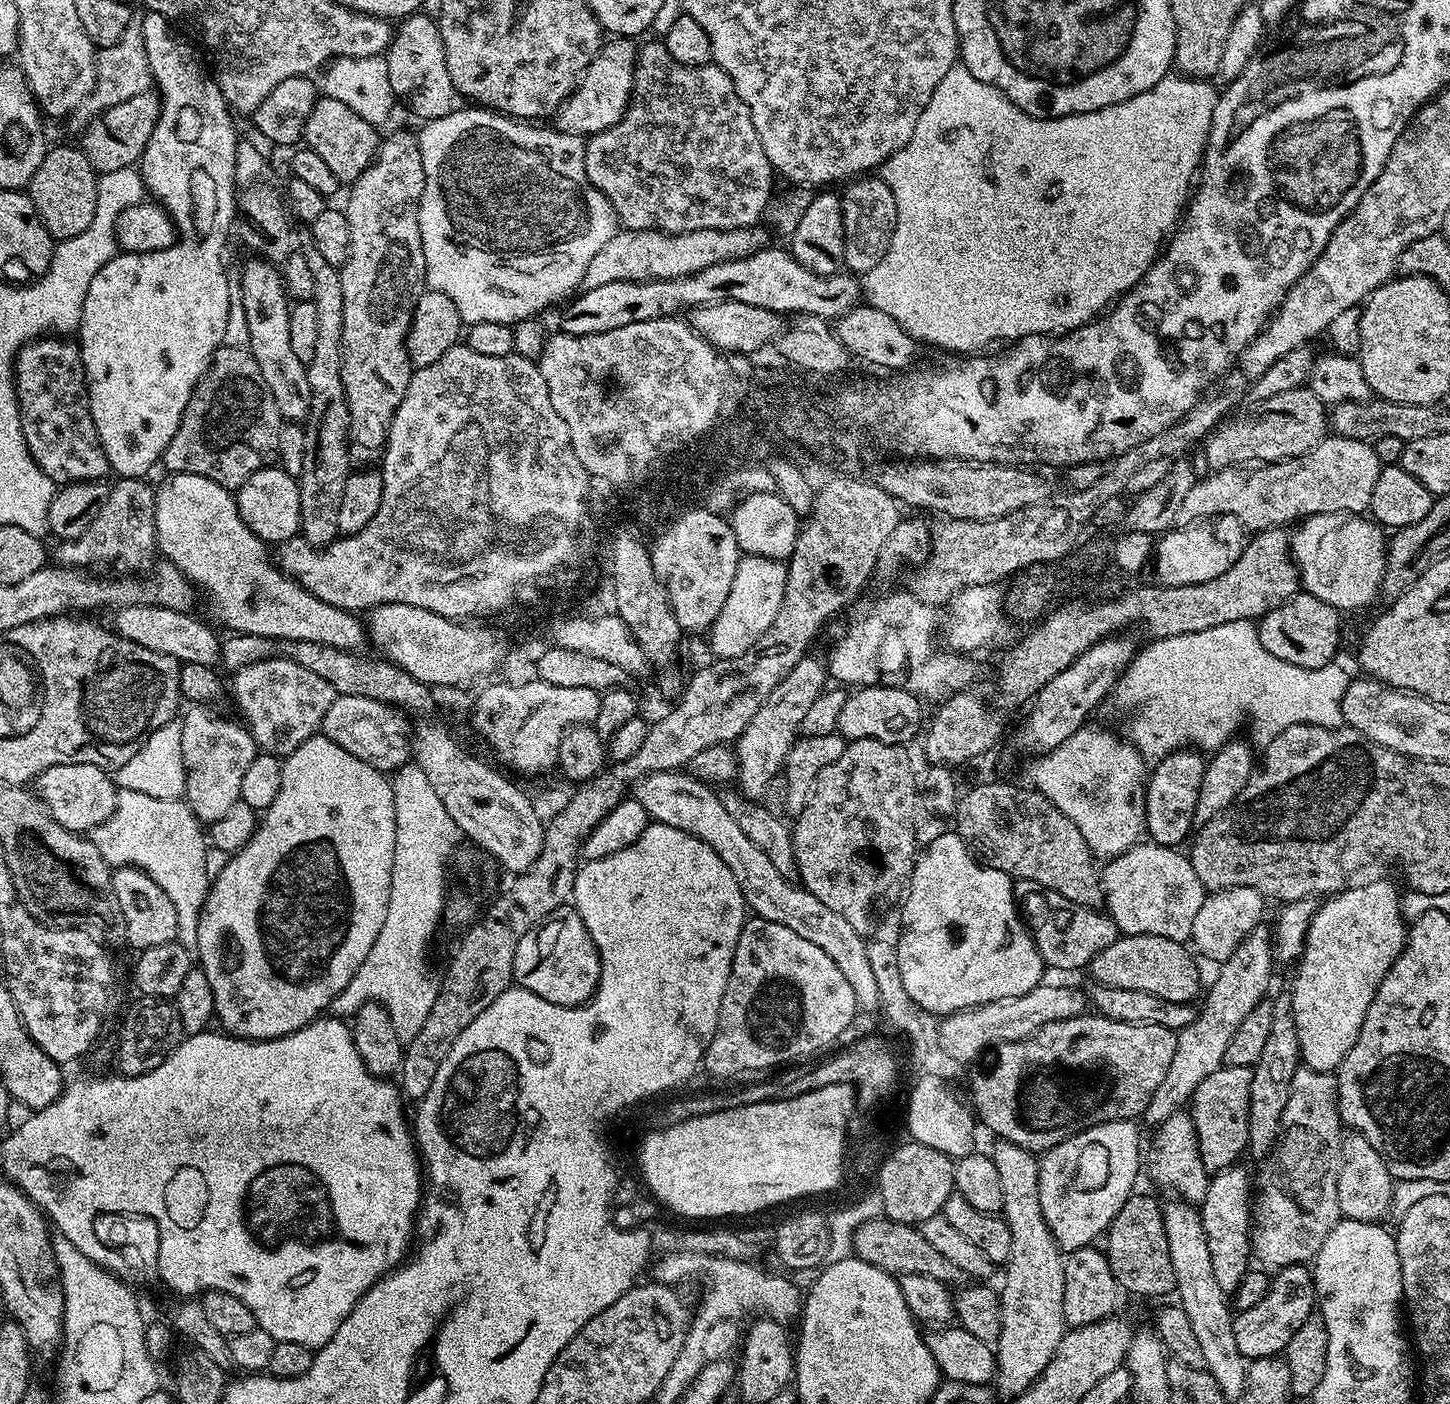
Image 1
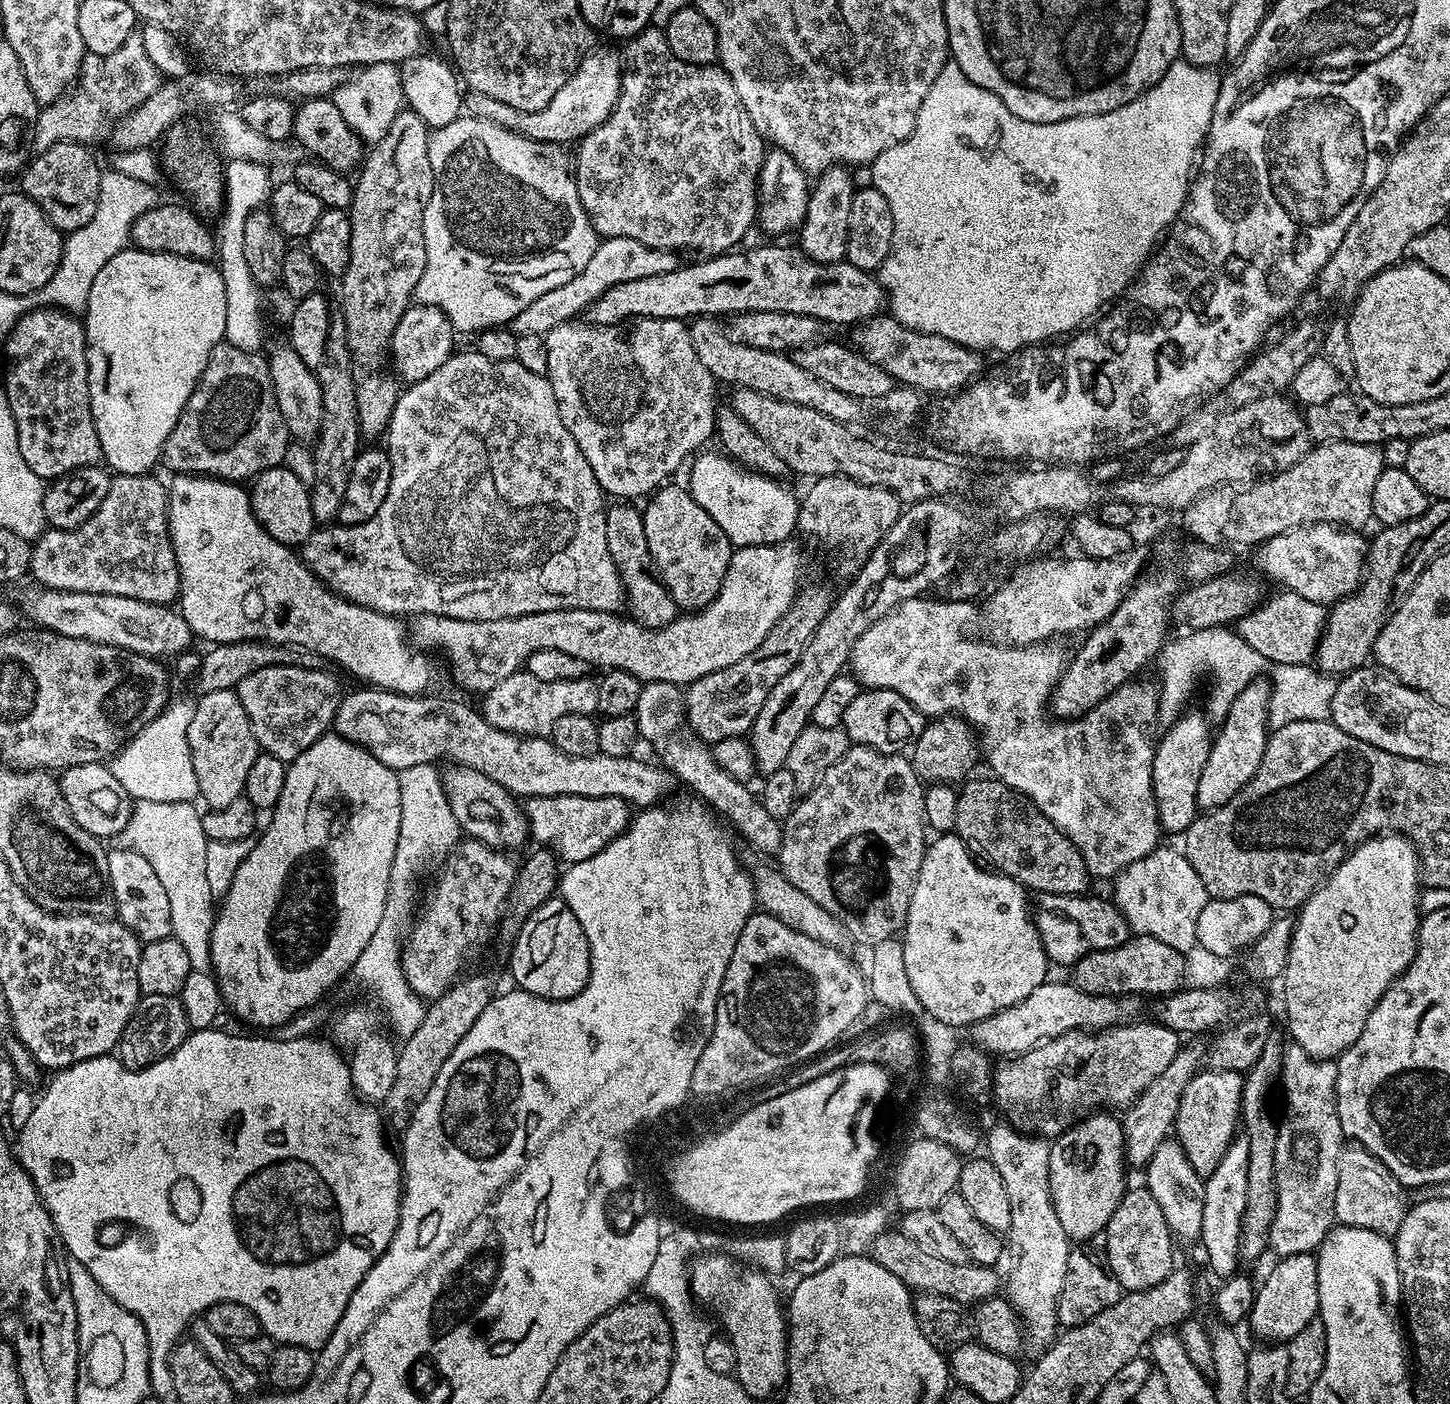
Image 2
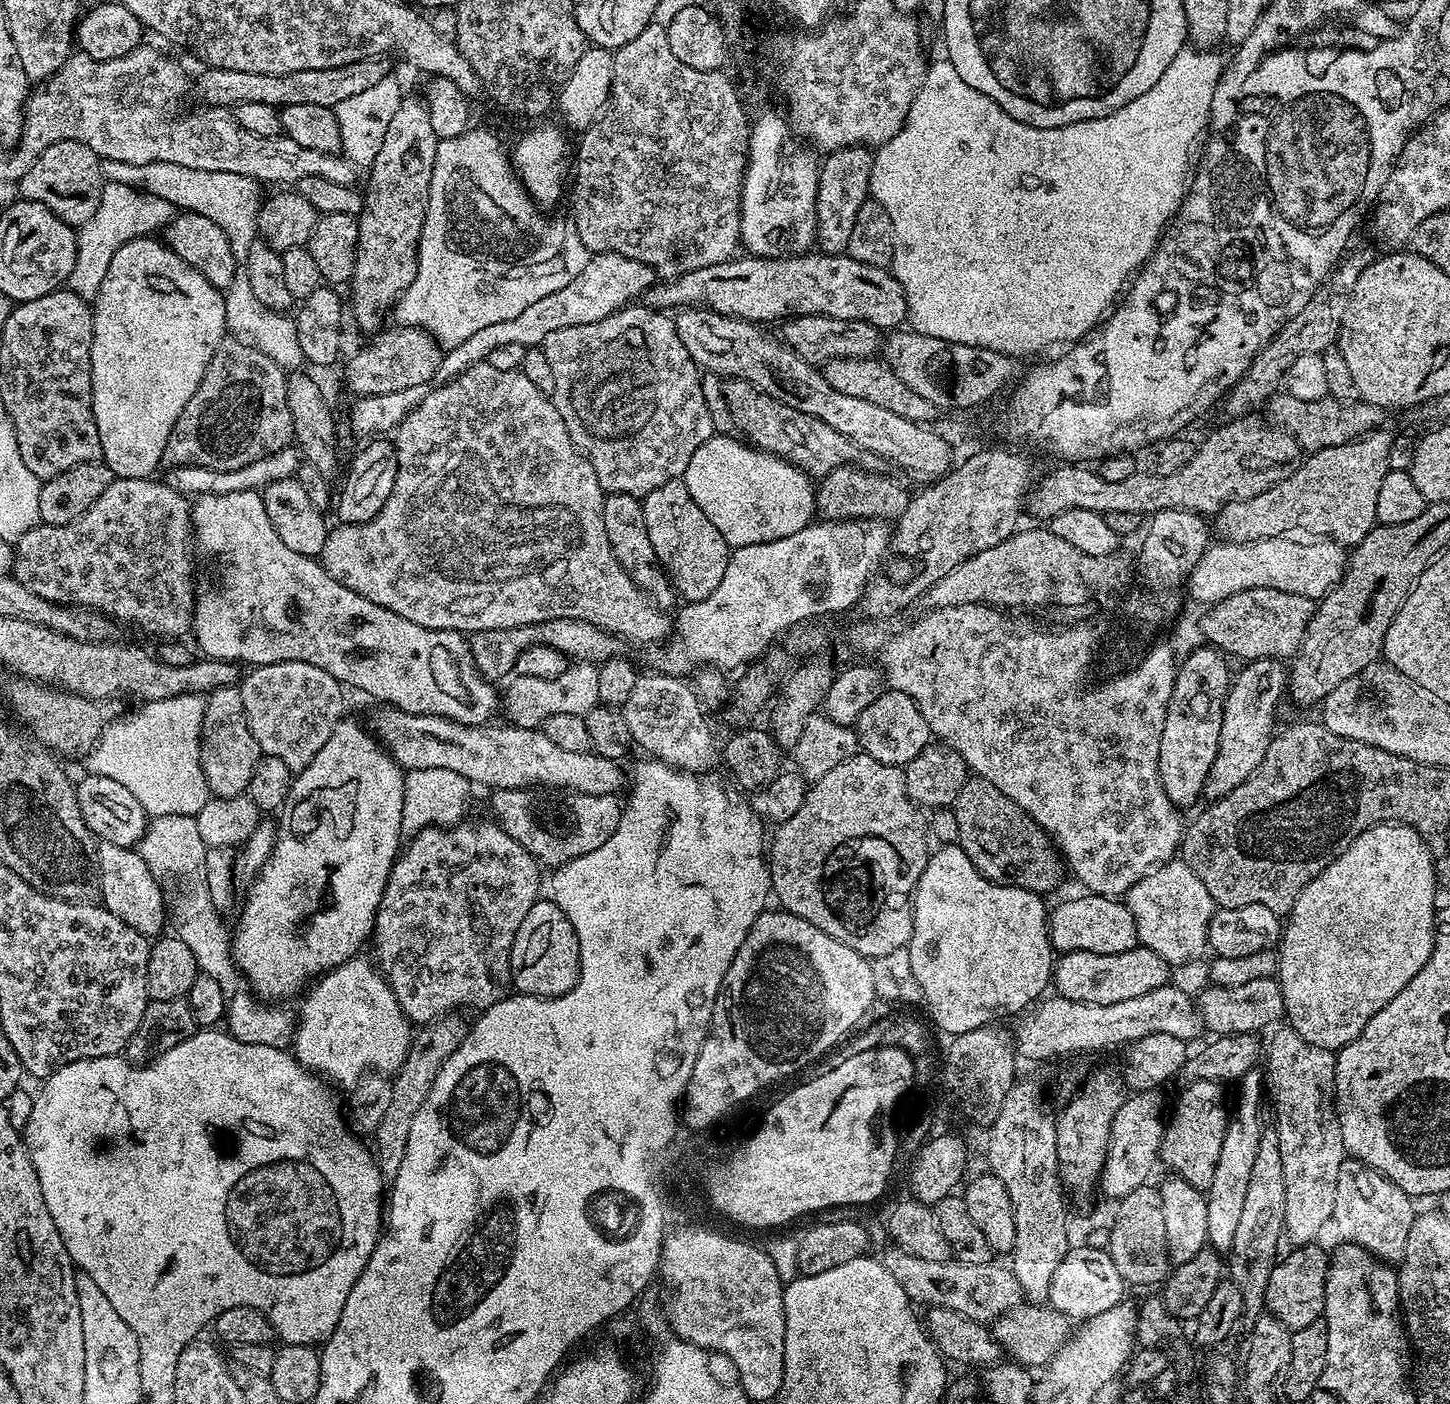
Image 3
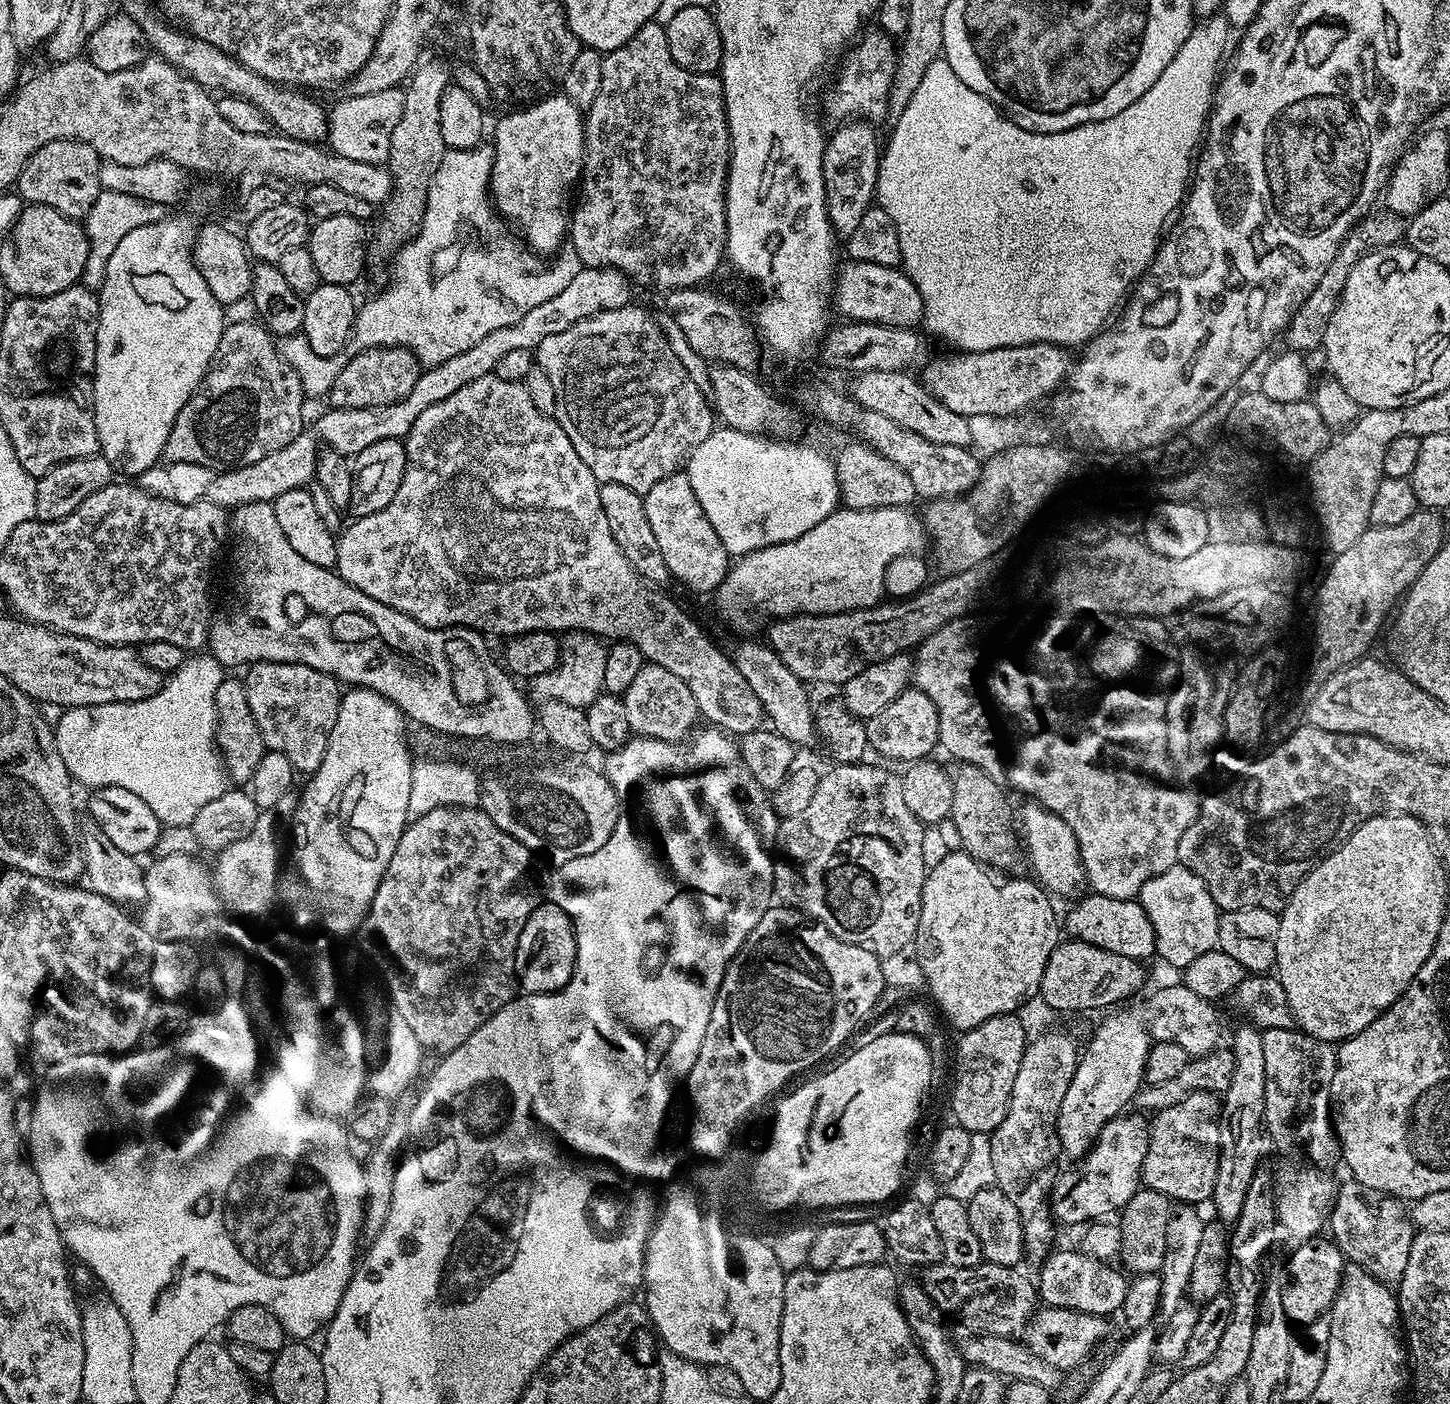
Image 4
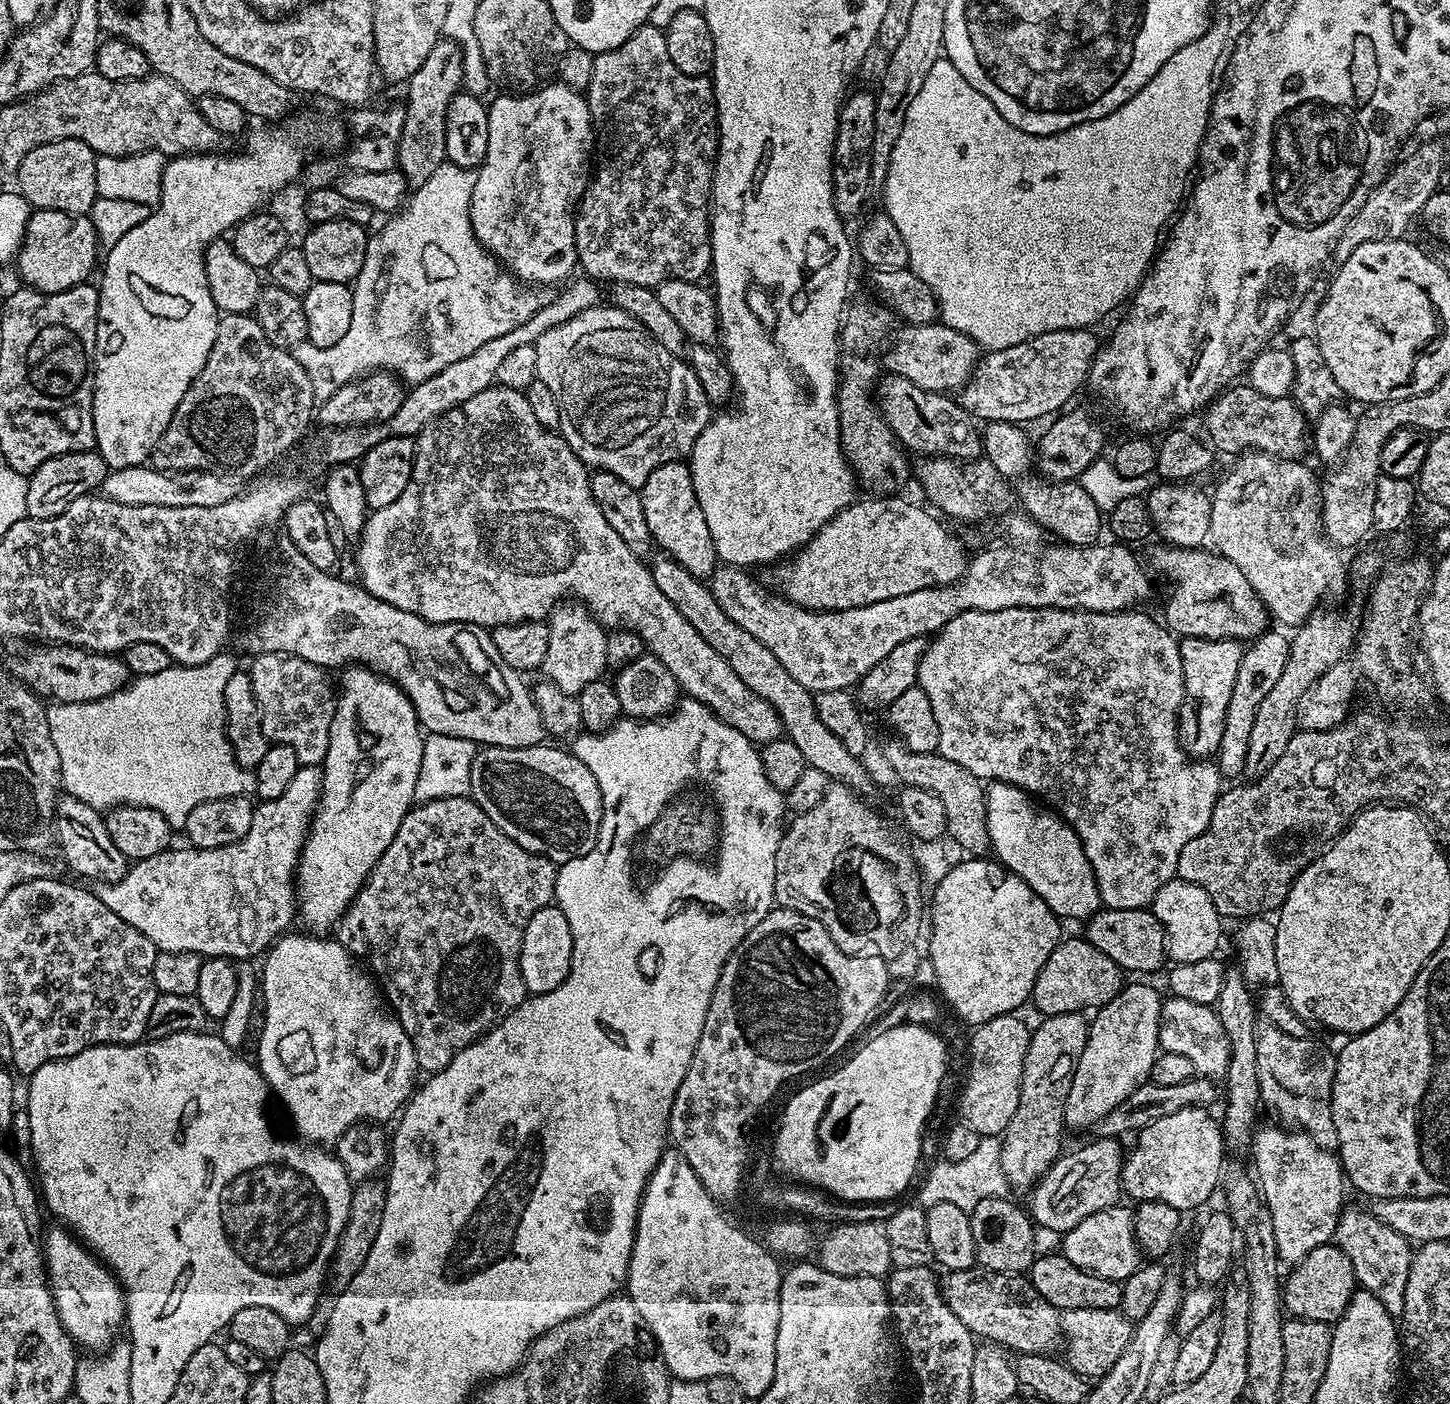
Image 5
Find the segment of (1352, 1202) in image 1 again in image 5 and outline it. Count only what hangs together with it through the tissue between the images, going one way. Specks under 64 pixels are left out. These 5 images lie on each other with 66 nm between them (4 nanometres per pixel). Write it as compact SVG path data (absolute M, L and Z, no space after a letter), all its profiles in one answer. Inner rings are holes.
M1352 1206L1340 1213L1334 1240L1350 1259L1359 1287L1374 1293L1394 1318L1401 1317L1414 1255L1411 1243L1392 1227L1386 1226L1371 1211L1358 1210Z

